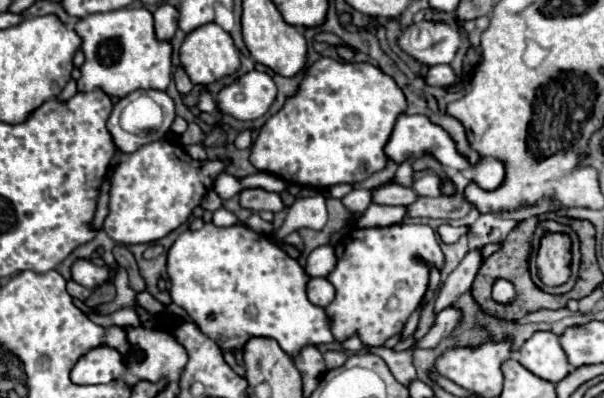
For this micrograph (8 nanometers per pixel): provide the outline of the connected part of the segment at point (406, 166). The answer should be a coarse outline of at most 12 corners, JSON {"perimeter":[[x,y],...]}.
{"perimeter":[[407,158],[397,174],[397,184],[413,184],[413,168],[411,158]]}

